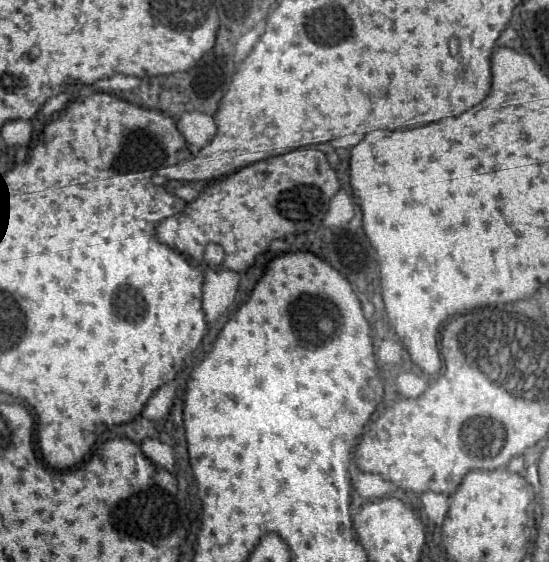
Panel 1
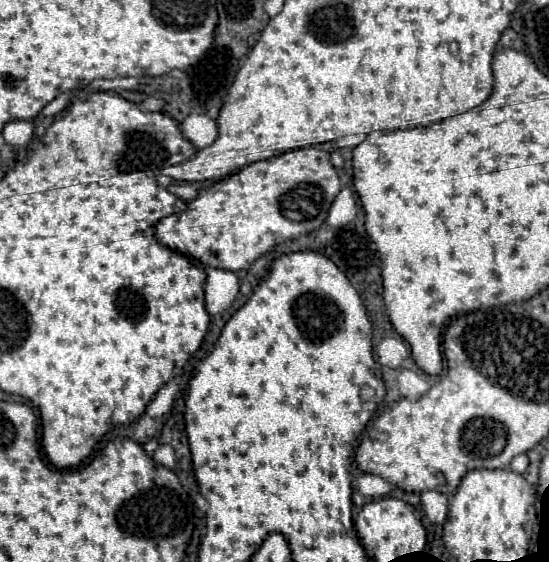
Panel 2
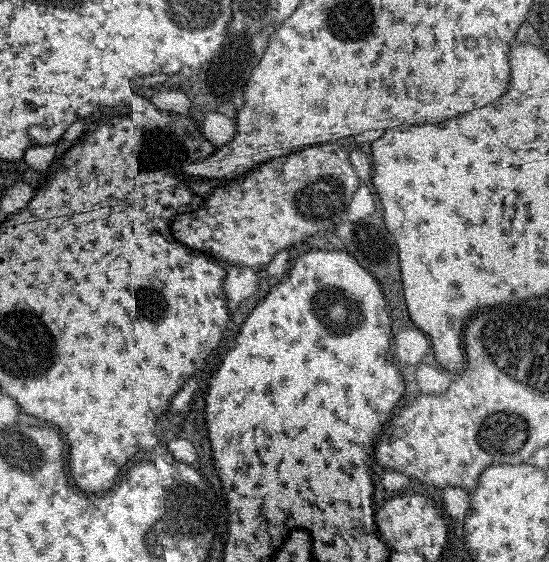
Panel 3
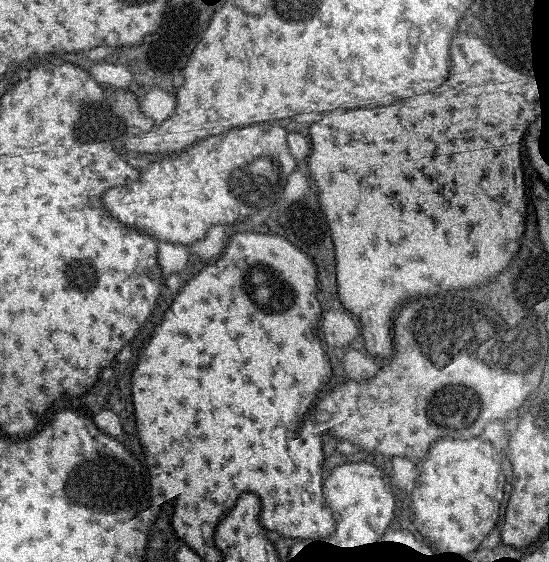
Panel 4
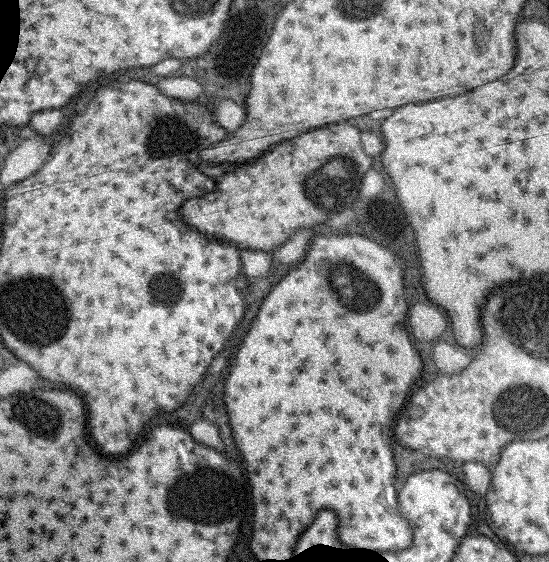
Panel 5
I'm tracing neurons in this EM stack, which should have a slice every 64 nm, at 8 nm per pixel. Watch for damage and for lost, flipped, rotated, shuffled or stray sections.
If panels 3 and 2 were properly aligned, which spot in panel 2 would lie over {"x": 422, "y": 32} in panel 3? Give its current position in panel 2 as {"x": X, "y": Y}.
{"x": 407, "y": 37}

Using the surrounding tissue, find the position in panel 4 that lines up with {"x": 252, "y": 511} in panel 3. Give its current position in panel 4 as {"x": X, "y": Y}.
{"x": 173, "y": 488}

